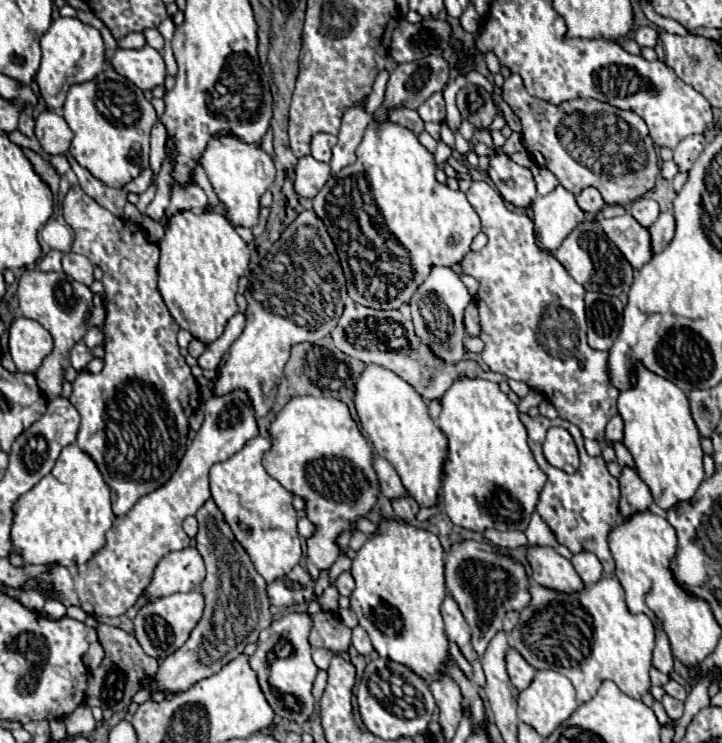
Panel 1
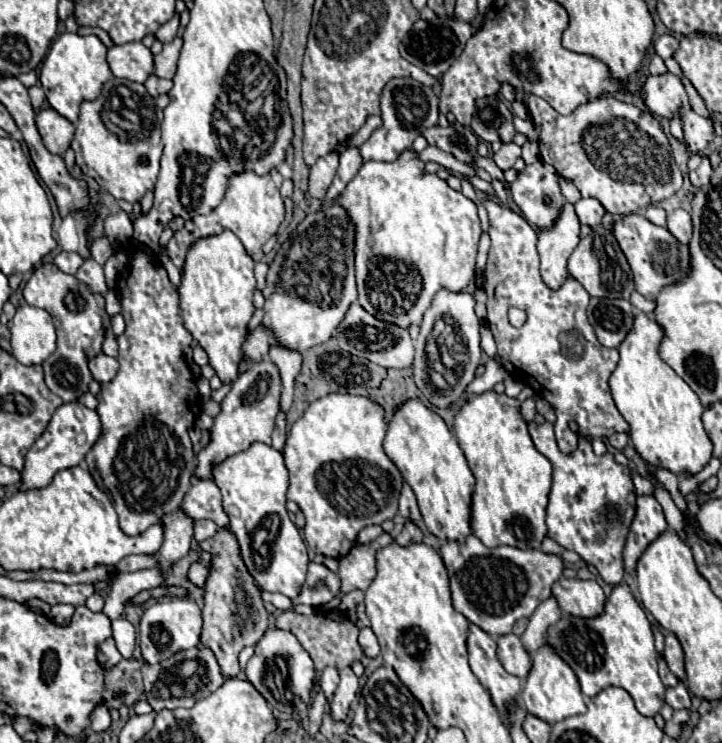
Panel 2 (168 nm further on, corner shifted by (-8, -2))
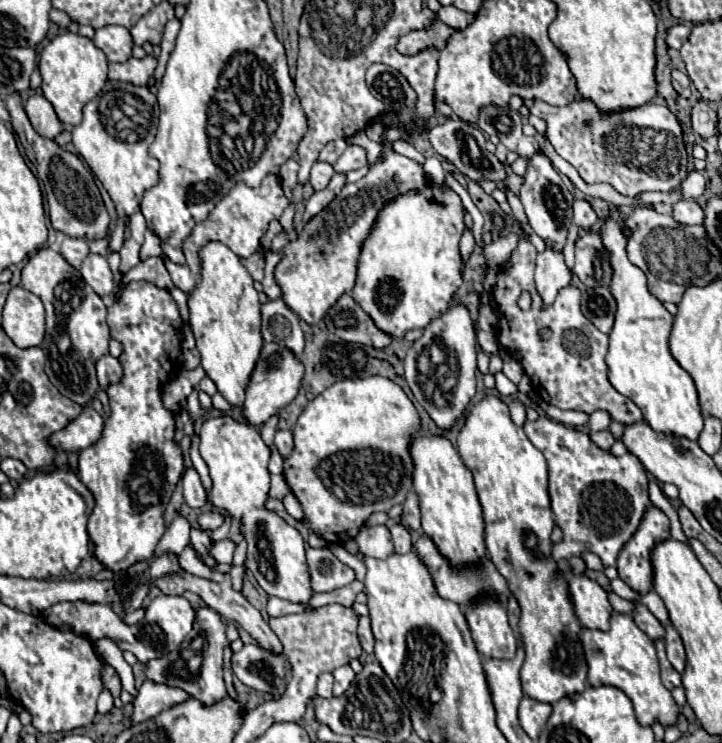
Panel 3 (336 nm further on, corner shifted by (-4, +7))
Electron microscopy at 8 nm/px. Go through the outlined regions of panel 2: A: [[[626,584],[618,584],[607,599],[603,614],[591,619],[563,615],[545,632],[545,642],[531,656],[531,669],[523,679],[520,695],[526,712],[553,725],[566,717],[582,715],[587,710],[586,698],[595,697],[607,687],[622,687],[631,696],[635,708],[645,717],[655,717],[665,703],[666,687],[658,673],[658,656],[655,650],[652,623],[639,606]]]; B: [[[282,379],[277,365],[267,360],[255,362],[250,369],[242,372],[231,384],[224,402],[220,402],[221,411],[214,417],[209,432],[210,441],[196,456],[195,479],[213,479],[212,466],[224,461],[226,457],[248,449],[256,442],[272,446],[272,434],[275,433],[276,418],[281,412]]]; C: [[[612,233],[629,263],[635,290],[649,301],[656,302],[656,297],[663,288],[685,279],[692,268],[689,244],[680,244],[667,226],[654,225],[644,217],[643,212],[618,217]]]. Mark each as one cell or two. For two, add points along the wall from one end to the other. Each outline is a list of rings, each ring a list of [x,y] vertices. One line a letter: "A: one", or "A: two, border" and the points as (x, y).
A: two, border (545, 642), (574, 672), (580, 686), (580, 691), (586, 697)
B: one
C: one

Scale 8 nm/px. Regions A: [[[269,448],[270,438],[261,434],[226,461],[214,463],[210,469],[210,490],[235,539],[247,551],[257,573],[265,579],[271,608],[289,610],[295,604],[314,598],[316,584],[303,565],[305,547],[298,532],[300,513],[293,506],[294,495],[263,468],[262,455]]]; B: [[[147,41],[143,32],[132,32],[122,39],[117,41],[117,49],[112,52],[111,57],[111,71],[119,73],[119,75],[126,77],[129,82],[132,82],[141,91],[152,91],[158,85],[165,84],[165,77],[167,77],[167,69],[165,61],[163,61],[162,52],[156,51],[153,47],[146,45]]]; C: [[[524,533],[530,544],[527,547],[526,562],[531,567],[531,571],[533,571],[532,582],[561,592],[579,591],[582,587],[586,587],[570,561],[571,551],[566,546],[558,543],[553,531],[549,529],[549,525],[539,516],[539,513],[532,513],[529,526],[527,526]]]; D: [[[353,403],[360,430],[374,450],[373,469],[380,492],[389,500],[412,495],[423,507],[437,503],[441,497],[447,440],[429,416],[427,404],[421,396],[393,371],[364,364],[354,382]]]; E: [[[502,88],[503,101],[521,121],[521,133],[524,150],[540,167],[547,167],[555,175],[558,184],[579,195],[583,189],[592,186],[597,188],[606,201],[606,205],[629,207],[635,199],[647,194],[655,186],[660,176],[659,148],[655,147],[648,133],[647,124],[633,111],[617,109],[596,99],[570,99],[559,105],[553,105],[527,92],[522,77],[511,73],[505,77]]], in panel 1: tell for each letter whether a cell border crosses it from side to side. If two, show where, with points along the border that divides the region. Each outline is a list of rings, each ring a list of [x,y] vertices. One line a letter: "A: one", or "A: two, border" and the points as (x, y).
A: two, border (302, 563), (298, 563), (287, 574), (266, 584)
B: two, border (145, 46), (140, 48), (118, 47)
C: two, border (530, 546), (535, 544), (552, 546), (569, 560)
D: two, border (374, 454), (379, 454), (392, 465), (406, 493)
E: one

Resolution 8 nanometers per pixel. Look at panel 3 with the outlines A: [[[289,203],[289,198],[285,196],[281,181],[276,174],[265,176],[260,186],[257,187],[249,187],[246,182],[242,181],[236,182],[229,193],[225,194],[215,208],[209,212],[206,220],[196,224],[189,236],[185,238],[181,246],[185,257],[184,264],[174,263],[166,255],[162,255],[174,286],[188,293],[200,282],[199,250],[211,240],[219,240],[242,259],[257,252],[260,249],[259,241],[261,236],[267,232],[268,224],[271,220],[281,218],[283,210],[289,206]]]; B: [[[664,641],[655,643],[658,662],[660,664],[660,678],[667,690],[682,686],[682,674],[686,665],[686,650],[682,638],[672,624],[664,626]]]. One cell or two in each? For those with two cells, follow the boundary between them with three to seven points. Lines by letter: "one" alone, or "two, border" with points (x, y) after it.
A: one
B: two, border (664, 641), (666, 658), (681, 674)

